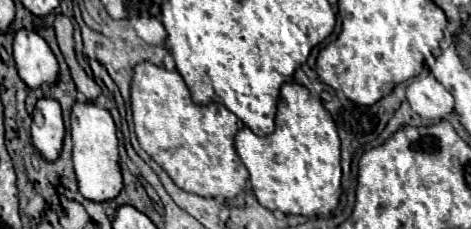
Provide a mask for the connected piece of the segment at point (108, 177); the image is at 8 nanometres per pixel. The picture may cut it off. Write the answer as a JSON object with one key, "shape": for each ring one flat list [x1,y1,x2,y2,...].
{"shape":[[76,102,72,110,72,162,78,180,78,190,92,202,106,202,122,190,122,170,118,156,116,126,108,110,102,110,96,102]]}

